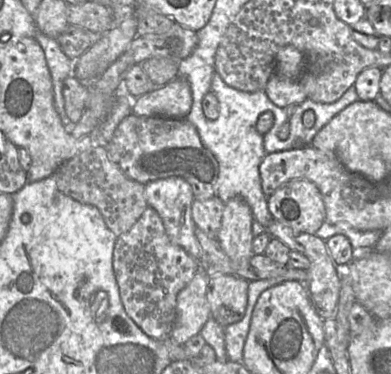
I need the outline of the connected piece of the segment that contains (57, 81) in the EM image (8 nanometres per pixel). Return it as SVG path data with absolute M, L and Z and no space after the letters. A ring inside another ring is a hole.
M38 31L35 39L41 45L45 59L51 74L54 106L64 126L64 129L71 133L74 123L67 117L65 100L63 96L64 81L70 75L74 75L74 63L61 49L56 39L53 39Z

